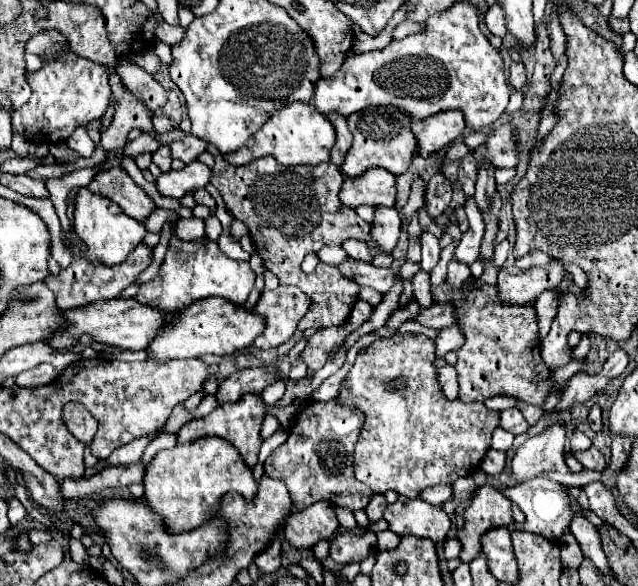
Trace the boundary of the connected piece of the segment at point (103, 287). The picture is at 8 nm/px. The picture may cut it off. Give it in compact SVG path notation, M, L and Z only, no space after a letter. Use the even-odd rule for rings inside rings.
M72 231L70 233L70 241L74 245L80 245L80 259L72 259L72 262L66 269L62 269L57 276L49 274L44 283L48 285L48 289L53 291L56 295L56 303L60 309L72 309L72 307L80 307L80 305L86 305L86 303L92 303L92 301L98 301L98 299L114 299L118 297L126 287L130 287L134 283L134 279L138 277L140 271L144 271L148 265L150 265L150 249L144 247L142 243L128 255L126 261L118 263L113 267L103 265L102 263L90 263L86 260L86 245L76 237L76 233Z

